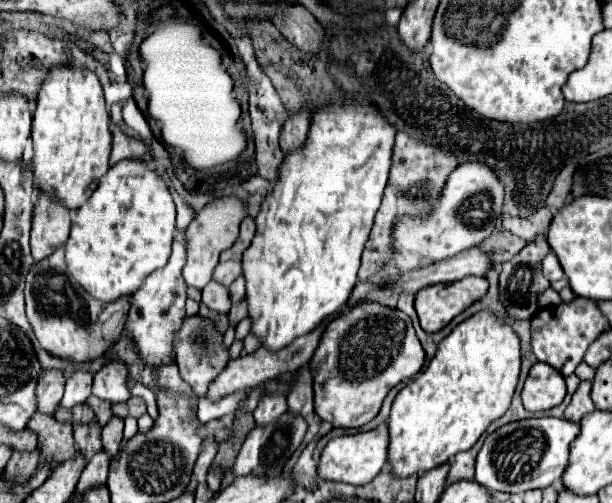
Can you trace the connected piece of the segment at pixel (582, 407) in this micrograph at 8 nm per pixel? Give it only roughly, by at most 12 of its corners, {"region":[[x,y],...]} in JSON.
{"region":[[591,382],[579,384],[571,404],[565,408],[569,422],[579,422],[593,412]]}

